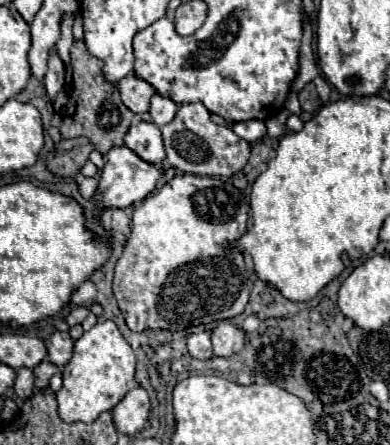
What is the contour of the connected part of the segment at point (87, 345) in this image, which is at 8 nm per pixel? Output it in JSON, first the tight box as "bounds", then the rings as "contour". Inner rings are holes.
{"bounds":[57,321,135,423],"contour":[[[99,321],[75,341],[71,361],[61,369],[63,387],[57,393],[59,417],[67,423],[95,421],[103,411],[113,409],[133,387],[135,381],[135,353],[123,339],[113,321]]]}

